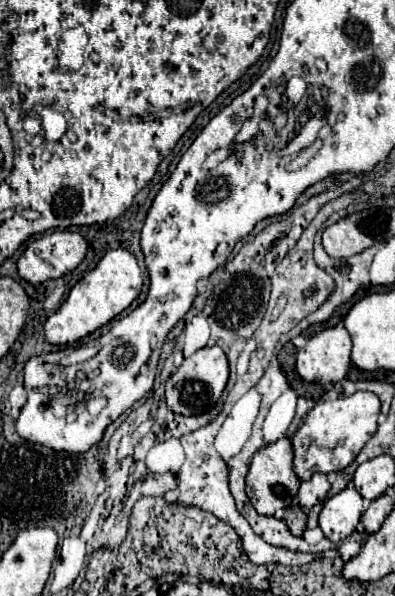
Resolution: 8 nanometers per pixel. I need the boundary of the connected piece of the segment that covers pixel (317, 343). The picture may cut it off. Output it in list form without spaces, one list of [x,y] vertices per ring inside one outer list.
[[[342,324],[312,336],[296,356],[296,372],[306,382],[328,384],[346,378],[350,368],[350,334]]]

